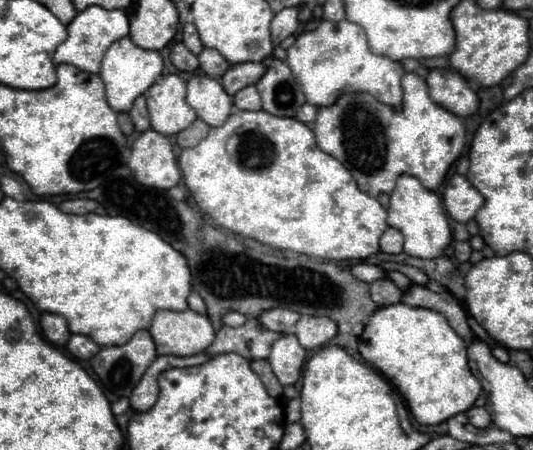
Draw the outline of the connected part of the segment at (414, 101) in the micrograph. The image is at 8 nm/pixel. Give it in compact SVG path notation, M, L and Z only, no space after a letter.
M405 73L403 91L401 111L379 103L367 93L341 95L335 105L319 109L313 127L317 145L341 161L361 191L373 197L391 193L399 175L413 175L425 189L437 191L467 141L462 118L433 103L419 75Z

